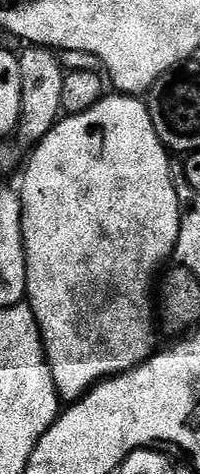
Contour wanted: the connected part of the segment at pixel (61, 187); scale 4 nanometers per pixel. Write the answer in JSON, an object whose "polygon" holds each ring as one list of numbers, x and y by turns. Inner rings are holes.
{"polygon":[[113,93,83,113,65,115,40,139,36,147,32,148,24,164,25,176,21,179,19,196,22,243,25,246,26,257,25,293,28,305,35,313,35,321,41,330,41,341,45,344,45,356,49,359,57,396,63,401,76,401,89,388,96,387,102,379,121,375,125,371,132,371,140,363,146,363,158,346,156,343,159,323,155,318,155,284,158,282,159,272,174,258,181,221,180,199,176,196,172,181,170,160,170,152,162,145,161,139,151,125,148,106,140,98,132,95]]}

